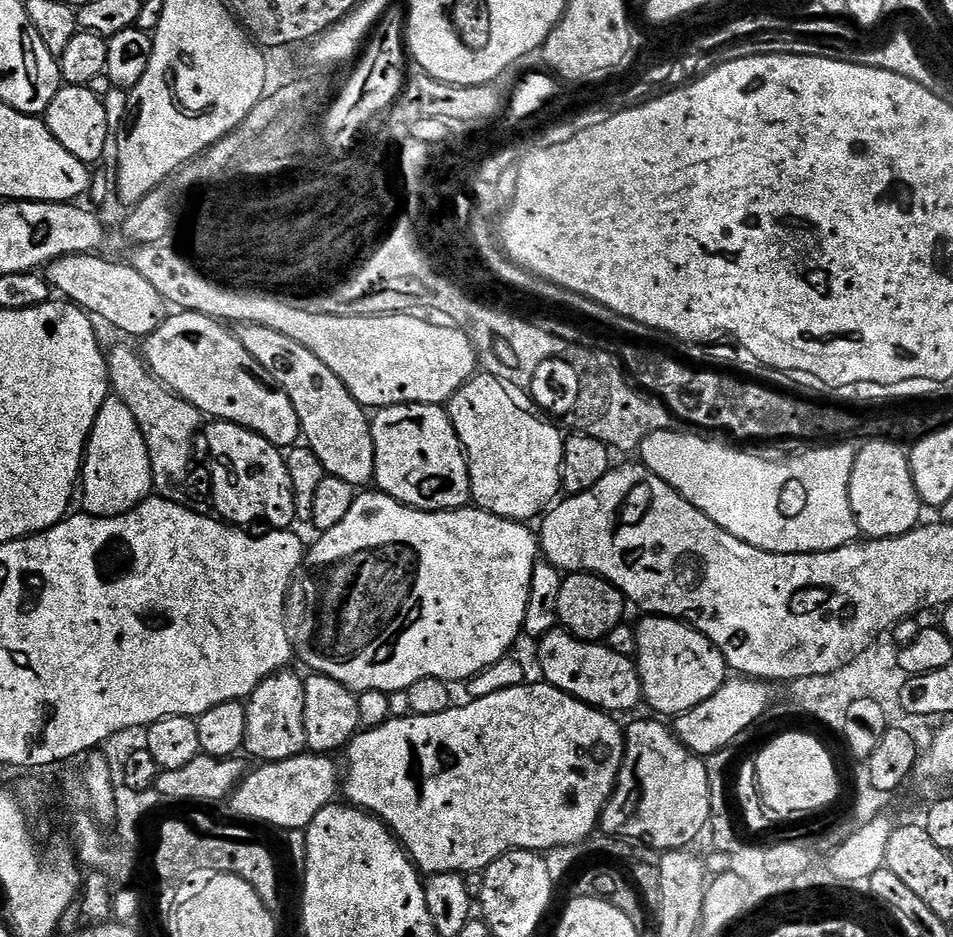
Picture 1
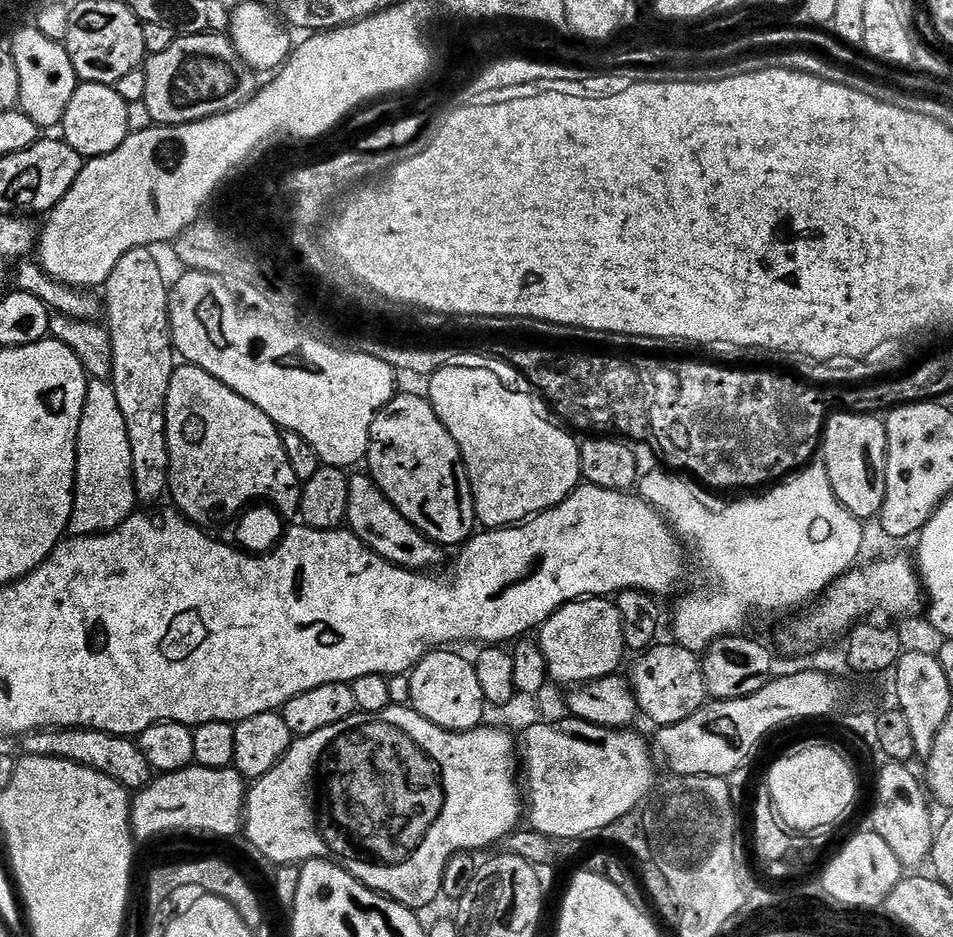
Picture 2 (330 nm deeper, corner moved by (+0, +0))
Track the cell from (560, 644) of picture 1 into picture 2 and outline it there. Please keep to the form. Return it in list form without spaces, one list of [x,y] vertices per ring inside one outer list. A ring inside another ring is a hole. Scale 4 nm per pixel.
[[[675,642],[657,643],[635,657],[630,683],[636,695],[636,706],[653,720],[653,725],[665,728],[674,726],[693,716],[709,699],[704,665],[695,652],[686,650]]]

